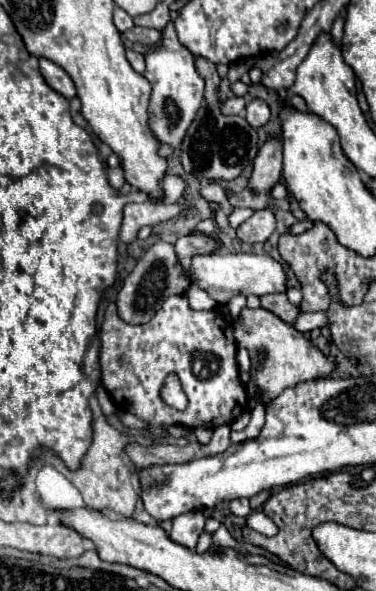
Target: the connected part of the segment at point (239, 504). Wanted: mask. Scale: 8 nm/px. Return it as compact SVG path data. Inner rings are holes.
M239 498L229 502L229 509L235 516L247 517L250 512L250 503L247 498Z

